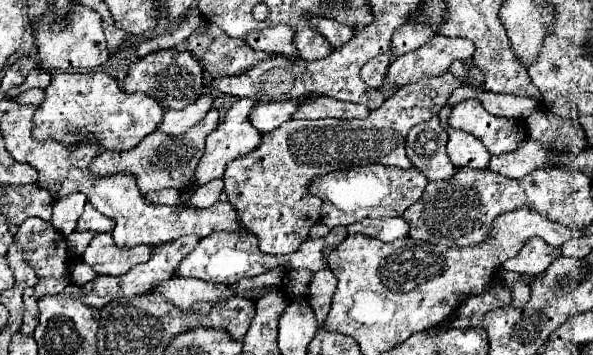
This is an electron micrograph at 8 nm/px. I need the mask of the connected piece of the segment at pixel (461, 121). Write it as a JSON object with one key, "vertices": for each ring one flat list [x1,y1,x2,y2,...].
{"vertices":[[476,99,458,103,448,117,448,125,454,129,464,129,478,137,490,151,490,155,514,151,518,143,526,137,524,123,517,123,508,117,490,115]]}

